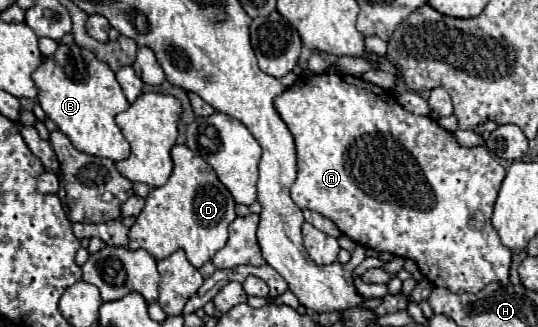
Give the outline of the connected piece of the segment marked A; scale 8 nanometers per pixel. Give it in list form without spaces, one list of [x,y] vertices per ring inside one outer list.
[[[320,73],[320,75],[298,77],[298,81],[292,87],[288,87],[282,95],[278,95],[274,99],[274,107],[296,141],[298,177],[292,185],[292,199],[300,209],[310,209],[310,211],[316,211],[316,213],[332,219],[336,223],[336,227],[344,235],[348,235],[352,241],[356,241],[358,245],[372,247],[376,251],[388,251],[392,255],[400,255],[400,257],[416,261],[420,271],[428,277],[428,281],[432,285],[442,285],[442,287],[448,287],[450,291],[456,291],[456,293],[478,293],[480,289],[484,289],[492,281],[508,283],[512,253],[506,245],[502,245],[502,241],[500,241],[500,237],[498,237],[498,233],[490,221],[492,219],[492,207],[494,207],[494,201],[496,201],[496,195],[498,195],[498,189],[500,189],[500,183],[502,183],[506,171],[490,155],[490,151],[486,147],[472,147],[472,149],[462,147],[456,141],[456,137],[450,131],[446,131],[444,127],[440,127],[434,119],[406,111],[394,99],[394,95],[390,95],[388,91],[376,87],[374,83],[364,81],[362,77],[344,75],[344,73]]]

